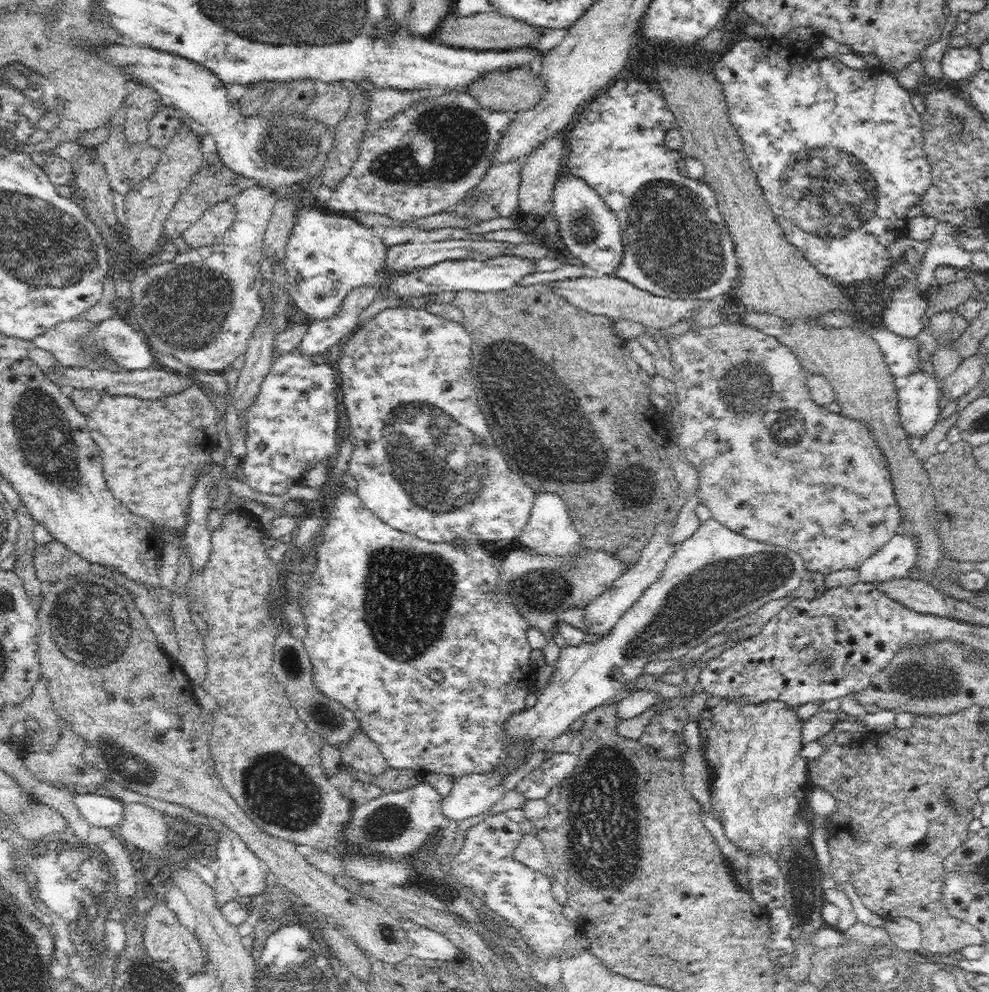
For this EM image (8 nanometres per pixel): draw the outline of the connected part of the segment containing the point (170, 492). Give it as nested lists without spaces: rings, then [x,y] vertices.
[[[196,383],[163,399],[101,395],[96,408],[87,414],[87,427],[101,450],[103,475],[114,498],[134,514],[150,519],[157,528],[166,525],[166,530],[172,532],[184,531],[190,489],[204,469],[212,468],[210,453],[218,447],[217,422],[215,406]]]

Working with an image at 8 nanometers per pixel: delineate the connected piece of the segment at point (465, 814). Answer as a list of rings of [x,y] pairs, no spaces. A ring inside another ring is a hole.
[[[711,518],[701,522],[693,535],[676,544],[675,552],[668,560],[662,577],[628,608],[629,610],[618,620],[608,635],[602,636],[595,643],[584,642],[578,646],[562,646],[548,686],[537,690],[539,698],[536,705],[529,709],[524,708],[518,714],[512,714],[512,718],[508,718],[504,726],[508,741],[510,741],[508,744],[510,762],[504,766],[502,772],[474,773],[455,779],[451,791],[441,800],[440,810],[446,820],[455,820],[460,823],[466,818],[474,818],[480,814],[487,816],[490,808],[506,792],[501,786],[502,779],[522,765],[524,756],[528,754],[525,750],[528,745],[532,745],[530,754],[544,749],[549,740],[552,741],[569,730],[570,724],[578,720],[580,716],[618,697],[627,682],[644,674],[644,666],[648,662],[684,657],[690,648],[696,648],[714,634],[724,632],[731,623],[759,610],[758,608],[764,606],[766,602],[785,600],[788,594],[801,586],[806,570],[803,558],[794,550],[746,538],[743,534],[722,525],[716,519]]]

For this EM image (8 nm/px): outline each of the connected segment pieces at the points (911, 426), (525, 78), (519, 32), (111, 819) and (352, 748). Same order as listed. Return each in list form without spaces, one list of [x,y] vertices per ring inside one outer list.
[[[916,370],[909,374],[907,382],[897,389],[897,393],[901,424],[909,438],[919,441],[933,430],[941,416],[938,380],[928,371]]]
[[[520,66],[520,68],[508,68],[508,70],[492,70],[492,72],[488,72],[488,74],[484,74],[482,78],[478,78],[478,80],[474,80],[468,88],[465,88],[463,91],[458,91],[458,92],[464,92],[465,94],[468,94],[476,101],[478,101],[478,104],[480,104],[480,107],[490,110],[490,111],[512,111],[513,113],[520,113],[521,111],[526,111],[526,110],[531,110],[534,109],[541,101],[542,98],[546,95],[547,92],[547,87],[546,84],[544,83],[544,80],[541,78],[541,76],[533,76],[532,72],[534,71],[533,68],[529,68],[529,66]]]
[[[493,9],[490,12],[482,12],[472,16],[458,16],[457,13],[448,14],[440,22],[435,36],[442,38],[447,45],[458,48],[473,48],[474,50],[536,49],[538,40],[542,36],[542,29],[513,16],[501,15]]]
[[[94,791],[76,792],[73,802],[80,814],[94,826],[114,826],[123,819],[123,803],[118,799],[98,795]]]
[[[362,730],[350,738],[350,742],[340,744],[341,762],[368,774],[382,774],[389,764],[378,745]]]

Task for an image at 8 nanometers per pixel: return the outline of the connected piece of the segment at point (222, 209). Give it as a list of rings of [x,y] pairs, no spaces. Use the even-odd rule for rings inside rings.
[[[228,200],[218,202],[204,212],[204,215],[188,230],[185,230],[182,237],[192,249],[219,245],[234,223],[235,216],[234,202]]]

